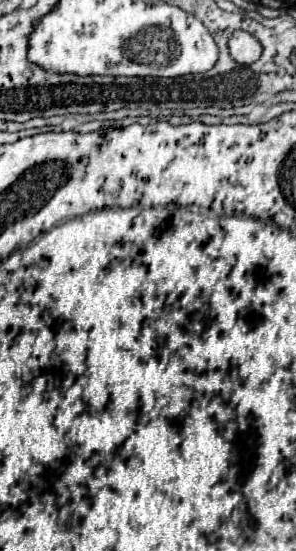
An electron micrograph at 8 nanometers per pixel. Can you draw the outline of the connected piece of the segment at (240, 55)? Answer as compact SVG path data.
M236 30L228 42L230 46L230 54L236 62L240 64L252 64L260 58L262 54L262 44L248 32L244 30Z

